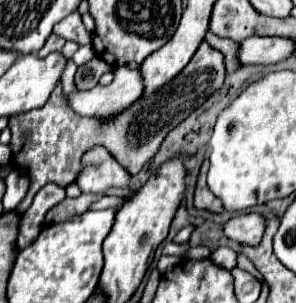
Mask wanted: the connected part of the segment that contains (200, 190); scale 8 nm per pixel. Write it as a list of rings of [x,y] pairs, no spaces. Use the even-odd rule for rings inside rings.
[[[207,159],[203,161],[201,165],[201,171],[199,171],[199,177],[197,177],[197,187],[195,187],[195,207],[199,209],[209,209],[209,211],[223,211],[223,203],[221,199],[215,199],[215,195],[211,195],[209,187],[207,187],[207,181],[205,181],[205,175],[207,175]]]

